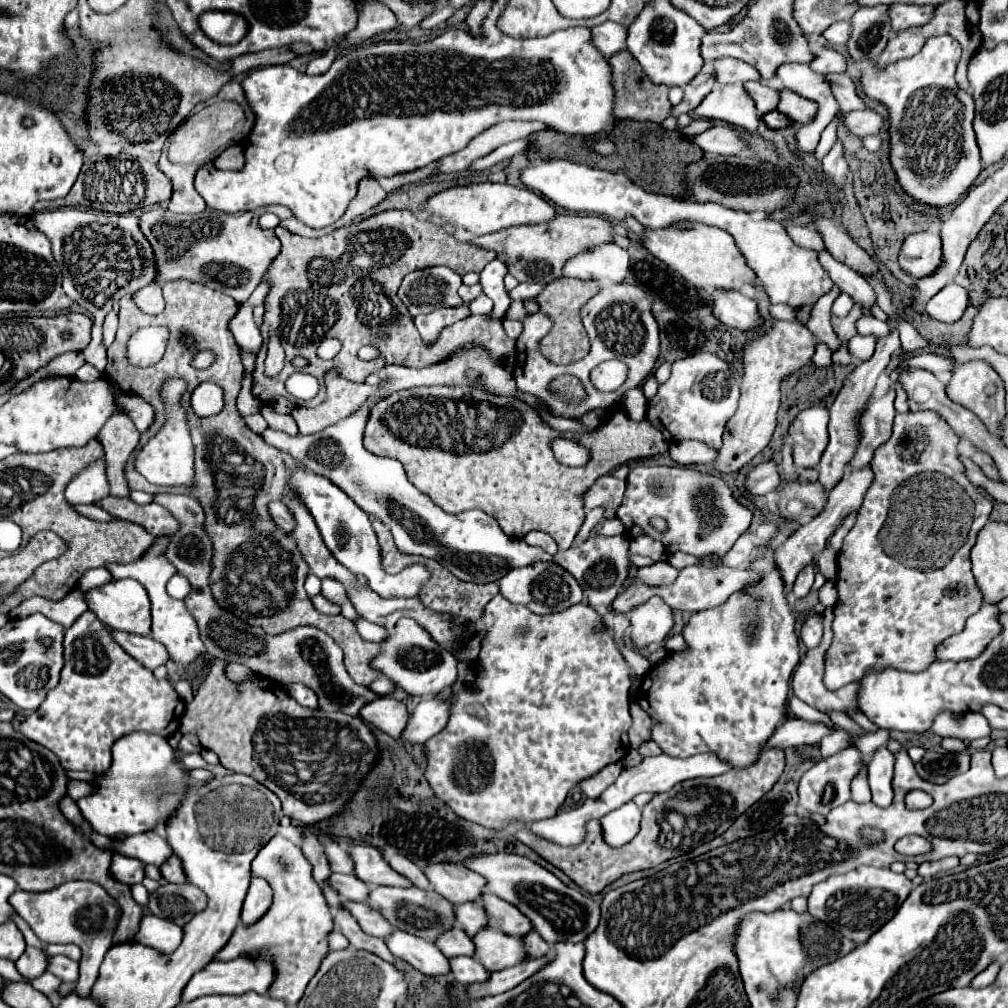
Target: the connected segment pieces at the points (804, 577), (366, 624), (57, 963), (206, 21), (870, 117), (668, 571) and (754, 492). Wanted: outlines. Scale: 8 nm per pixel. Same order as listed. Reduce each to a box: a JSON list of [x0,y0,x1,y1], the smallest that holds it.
[[792,565,814,597],[354,617,386,643],[48,955,78,981],[198,11,248,44],[842,109,882,137],[636,561,678,585],[744,461,780,497]]

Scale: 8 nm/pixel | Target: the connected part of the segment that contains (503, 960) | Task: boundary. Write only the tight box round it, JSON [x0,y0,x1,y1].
[472,927,526,971]

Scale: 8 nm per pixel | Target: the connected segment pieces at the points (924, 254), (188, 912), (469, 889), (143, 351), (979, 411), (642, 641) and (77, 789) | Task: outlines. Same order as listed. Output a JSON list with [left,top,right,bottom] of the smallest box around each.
[[898,231,942,279],[146,883,206,925],[424,863,486,905],[126,327,168,367],[946,359,1006,431],[630,597,674,647],[66,781,90,801]]

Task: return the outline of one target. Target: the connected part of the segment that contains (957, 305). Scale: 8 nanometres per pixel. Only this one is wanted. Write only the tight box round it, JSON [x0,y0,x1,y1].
[924,283,968,323]

